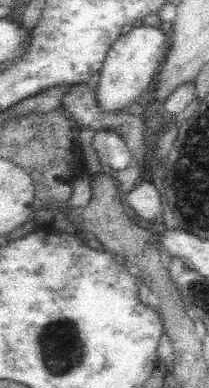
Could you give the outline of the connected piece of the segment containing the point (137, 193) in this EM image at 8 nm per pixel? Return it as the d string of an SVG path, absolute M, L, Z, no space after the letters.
M138 181L127 193L126 199L138 216L156 222L162 208L162 199L160 199L158 185L154 185L154 181Z

